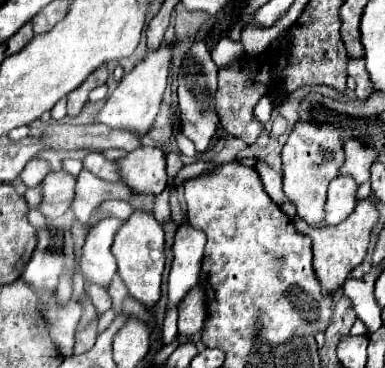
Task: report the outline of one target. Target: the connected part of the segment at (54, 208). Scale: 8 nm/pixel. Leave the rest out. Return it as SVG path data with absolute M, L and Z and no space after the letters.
M64 171L50 173L42 181L42 201L36 207L46 219L56 219L64 215L70 207L70 201L74 199L74 177L70 177Z

